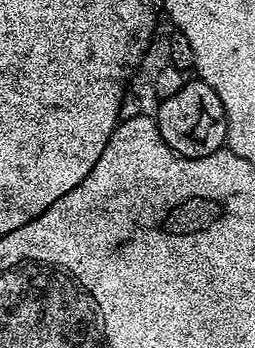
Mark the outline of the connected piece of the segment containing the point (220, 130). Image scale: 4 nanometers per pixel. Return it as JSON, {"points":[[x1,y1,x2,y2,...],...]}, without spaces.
{"points":[[199,79,185,80,174,95,159,102,160,110,154,113,162,139,181,157,209,157,214,151,225,148,228,139,228,120,222,99]]}

